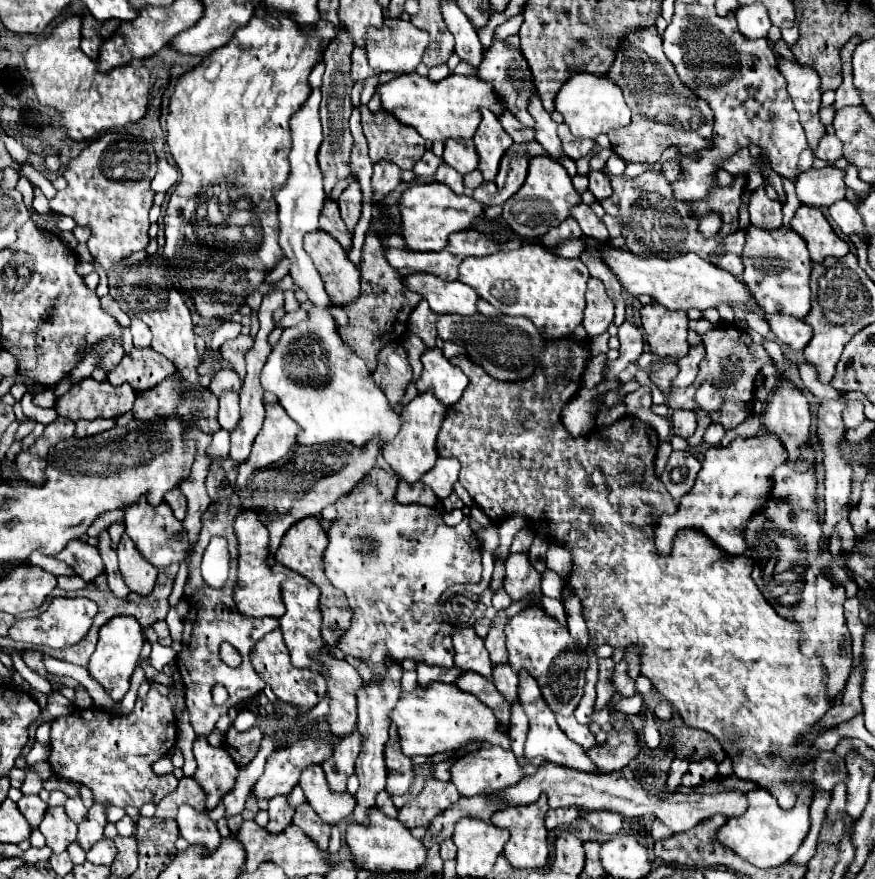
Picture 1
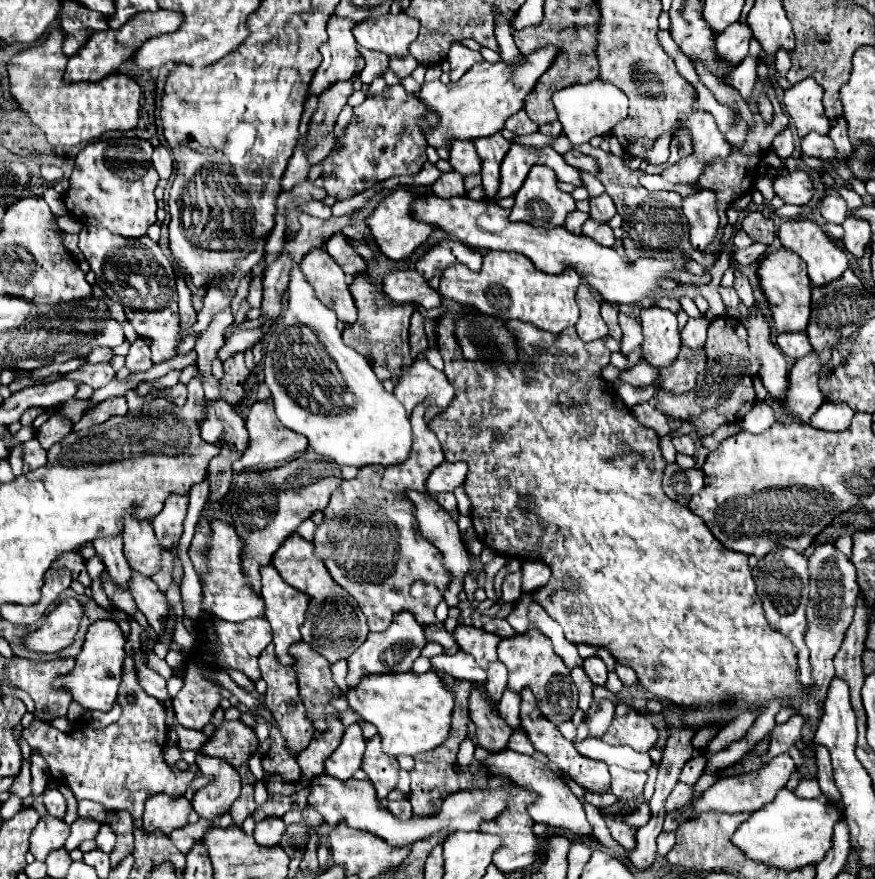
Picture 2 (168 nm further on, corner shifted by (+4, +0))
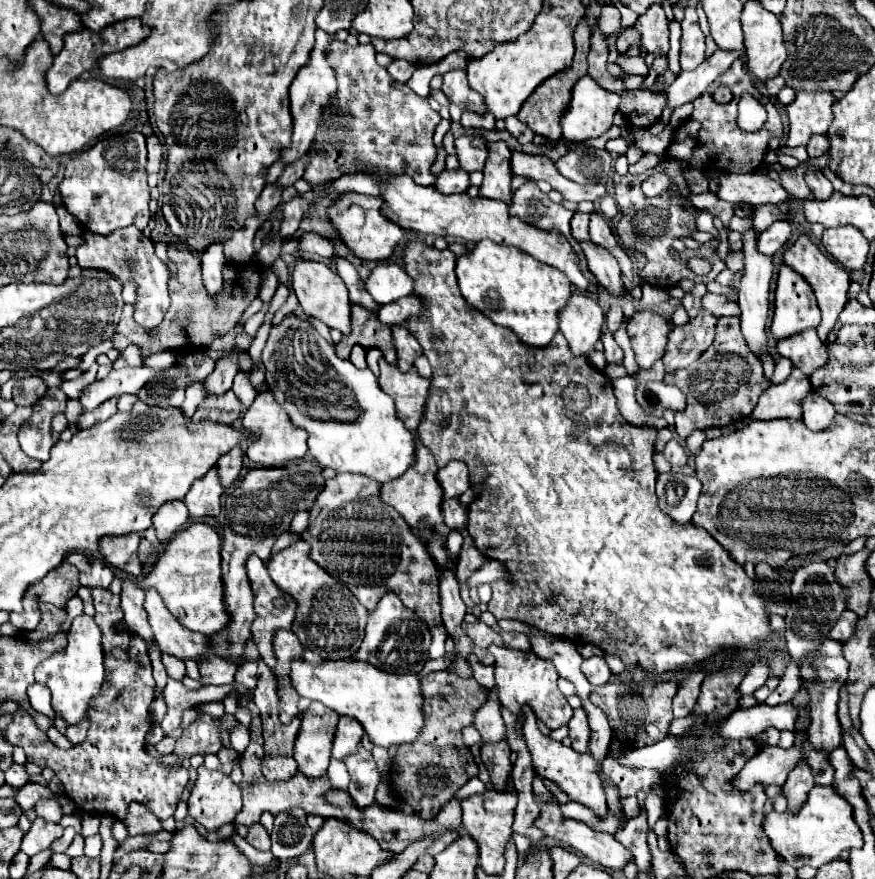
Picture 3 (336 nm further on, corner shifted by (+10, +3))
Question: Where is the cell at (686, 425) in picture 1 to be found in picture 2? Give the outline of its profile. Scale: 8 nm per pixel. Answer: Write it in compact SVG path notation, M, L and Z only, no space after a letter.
M680 435L680 437L674 437L674 439L672 439L672 443L674 443L676 451L686 453L686 455L694 455L696 445L694 445L694 441L692 441L692 437L690 437L690 435Z

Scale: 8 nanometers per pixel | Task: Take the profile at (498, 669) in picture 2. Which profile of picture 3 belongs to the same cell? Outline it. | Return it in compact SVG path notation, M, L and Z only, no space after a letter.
M492 688L488 702L476 712L474 726L482 734L482 742L500 742L500 738L506 738L504 720L500 718L500 702L496 698L496 688Z

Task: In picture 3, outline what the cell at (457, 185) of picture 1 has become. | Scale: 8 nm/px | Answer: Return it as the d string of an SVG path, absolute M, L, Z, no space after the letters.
M444 170L438 176L436 190L442 194L456 194L456 192L466 192L470 188L470 178L466 170Z

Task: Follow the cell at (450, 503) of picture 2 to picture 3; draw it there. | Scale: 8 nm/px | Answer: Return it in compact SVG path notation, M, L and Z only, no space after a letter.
M444 500L442 504L442 512L446 518L446 524L452 530L458 530L460 534L466 534L466 520L468 520L468 510L466 506L460 504L460 500Z

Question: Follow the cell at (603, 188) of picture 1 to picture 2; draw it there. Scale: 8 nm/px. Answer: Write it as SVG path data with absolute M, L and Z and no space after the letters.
M602 193L598 197L590 197L590 217L592 219L606 223L612 219L614 213L616 213L616 207L614 207L608 193Z

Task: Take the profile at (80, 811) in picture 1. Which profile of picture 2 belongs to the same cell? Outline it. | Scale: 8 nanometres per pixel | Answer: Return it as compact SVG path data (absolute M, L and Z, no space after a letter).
M48 789L46 791L44 805L46 805L50 815L54 815L58 819L64 819L64 815L66 815L66 799L58 789Z

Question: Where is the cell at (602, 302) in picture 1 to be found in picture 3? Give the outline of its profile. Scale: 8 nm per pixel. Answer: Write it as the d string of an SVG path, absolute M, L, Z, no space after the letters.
M574 292L568 308L558 316L560 332L568 340L568 348L576 356L588 356L602 336L604 312L596 300Z

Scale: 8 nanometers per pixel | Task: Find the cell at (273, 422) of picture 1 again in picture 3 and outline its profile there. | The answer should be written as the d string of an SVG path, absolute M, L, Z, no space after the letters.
M270 390L256 396L252 406L244 414L242 422L244 422L244 428L254 434L254 438L248 446L248 458L252 462L258 462L264 466L282 466L288 460L304 458L308 452L304 430L294 428L292 422L288 422L288 414L284 414L282 406L274 400L274 394Z

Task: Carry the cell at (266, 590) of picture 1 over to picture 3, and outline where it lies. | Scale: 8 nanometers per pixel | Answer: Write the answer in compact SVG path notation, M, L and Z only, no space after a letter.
M194 522L172 542L166 550L158 556L158 560L150 566L146 576L138 582L142 590L154 588L164 600L164 606L176 616L176 620L192 630L206 636L216 634L228 624L228 614L224 608L224 594L222 594L222 578L220 578L220 538L216 530L208 524Z

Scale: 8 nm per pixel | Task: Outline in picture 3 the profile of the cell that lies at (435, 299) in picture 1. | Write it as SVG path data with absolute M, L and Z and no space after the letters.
M382 264L370 272L368 280L364 282L364 288L378 304L390 304L402 296L412 294L414 284L412 278L400 266Z

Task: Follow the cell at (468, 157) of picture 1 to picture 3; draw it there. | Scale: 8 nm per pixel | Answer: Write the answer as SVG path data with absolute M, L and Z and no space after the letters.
M478 134L478 136L460 136L456 138L456 154L460 160L460 166L466 172L482 170L484 162L488 158L488 142Z

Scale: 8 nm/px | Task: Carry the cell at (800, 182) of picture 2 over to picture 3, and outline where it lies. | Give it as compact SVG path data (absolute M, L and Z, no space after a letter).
M720 174L716 196L726 202L746 202L752 206L780 204L788 198L780 182L774 182L768 174Z

